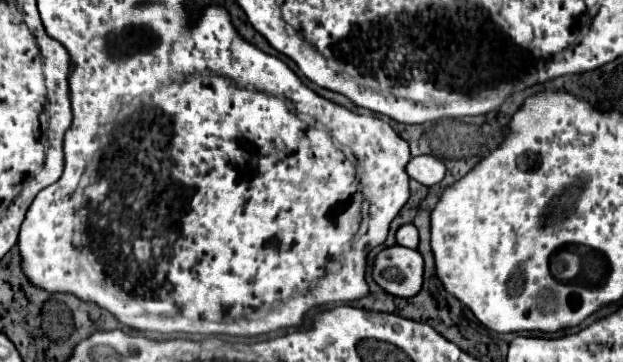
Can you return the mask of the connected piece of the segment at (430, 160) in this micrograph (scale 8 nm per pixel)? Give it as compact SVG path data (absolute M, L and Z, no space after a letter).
M422 154L408 162L406 172L410 178L418 180L420 184L434 186L434 184L442 182L442 178L446 176L446 166L440 158L432 156L432 154Z

